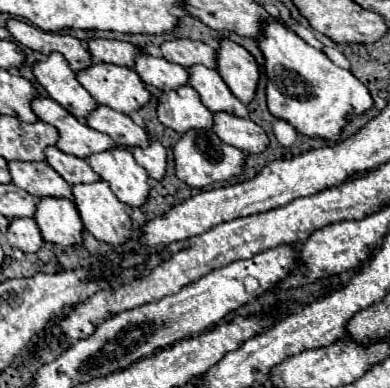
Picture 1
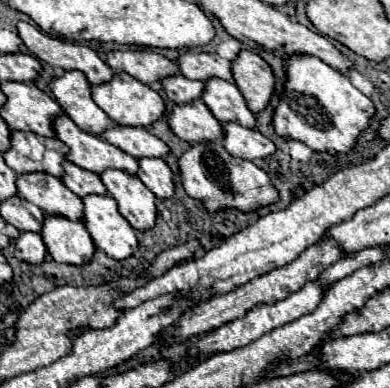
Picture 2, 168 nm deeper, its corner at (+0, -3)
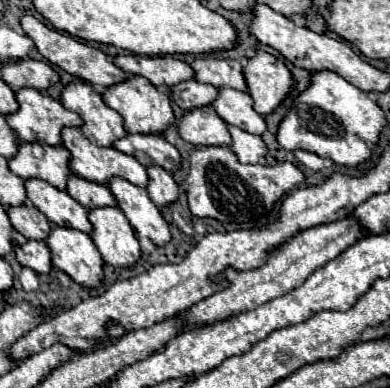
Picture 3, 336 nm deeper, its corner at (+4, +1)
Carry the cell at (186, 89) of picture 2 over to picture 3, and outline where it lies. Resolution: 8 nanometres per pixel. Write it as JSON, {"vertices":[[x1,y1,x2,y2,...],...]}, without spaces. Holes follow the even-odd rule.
{"vertices":[[185,80,171,90,173,102,181,110,195,110,201,106,213,104,213,100,219,96,219,90,211,84,201,84,197,80]]}

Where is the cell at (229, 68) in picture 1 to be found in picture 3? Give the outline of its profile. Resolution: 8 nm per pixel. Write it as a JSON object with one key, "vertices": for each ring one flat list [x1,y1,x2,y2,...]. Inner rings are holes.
{"vertices":[[261,50,249,60,243,74,249,86,249,94,255,102,255,110,261,116,269,116,295,86,289,68,273,54]]}

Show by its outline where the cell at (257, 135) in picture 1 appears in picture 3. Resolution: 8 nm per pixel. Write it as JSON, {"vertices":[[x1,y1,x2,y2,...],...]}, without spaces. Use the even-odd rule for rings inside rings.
{"vertices":[[229,126,229,132,231,132,231,138,233,138,231,150,237,154,239,162,257,164,259,158,263,158,267,154,267,146,261,140,261,136,243,132,241,128,235,128,235,126]]}

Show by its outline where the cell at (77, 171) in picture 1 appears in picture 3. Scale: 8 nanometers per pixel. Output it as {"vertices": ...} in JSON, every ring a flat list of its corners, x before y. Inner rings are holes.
{"vertices":[[71,176,69,184,67,184,67,194,71,198,75,198,81,206,85,206,87,210,93,208,105,208,105,206,117,206,113,194,109,192,107,186,83,180,79,176]]}

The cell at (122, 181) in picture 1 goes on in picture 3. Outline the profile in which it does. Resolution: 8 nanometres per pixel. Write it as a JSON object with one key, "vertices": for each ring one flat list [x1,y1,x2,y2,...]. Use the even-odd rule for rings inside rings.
{"vertices":[[113,178,109,182,109,190,139,238,149,238,157,246,165,246,171,240,169,224,151,202,145,188,133,186,123,178]]}

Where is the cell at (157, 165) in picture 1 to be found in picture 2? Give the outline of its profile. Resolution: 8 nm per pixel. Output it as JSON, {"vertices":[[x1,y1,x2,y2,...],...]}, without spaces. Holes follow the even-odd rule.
{"vertices":[[141,158,137,178,157,198,169,198,173,194,173,174,163,158]]}

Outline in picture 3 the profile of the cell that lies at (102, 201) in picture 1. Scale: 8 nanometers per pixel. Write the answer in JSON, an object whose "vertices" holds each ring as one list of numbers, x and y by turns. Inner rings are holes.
{"vertices":[[95,208,89,210,93,224,93,242,99,248,103,260,117,268,131,268,141,258,139,240,119,208]]}

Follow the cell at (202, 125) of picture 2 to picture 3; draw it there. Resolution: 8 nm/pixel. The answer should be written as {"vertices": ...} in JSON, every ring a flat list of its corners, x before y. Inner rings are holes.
{"vertices":[[203,106,187,112,179,122,179,134,195,146,231,146,227,122,213,110]]}

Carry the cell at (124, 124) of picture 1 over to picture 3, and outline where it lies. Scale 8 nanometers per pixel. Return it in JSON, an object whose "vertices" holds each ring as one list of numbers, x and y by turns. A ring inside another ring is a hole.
{"vertices":[[127,134,115,142,115,148,127,156,133,156,145,168,161,166,167,172,181,168,181,154,159,134]]}

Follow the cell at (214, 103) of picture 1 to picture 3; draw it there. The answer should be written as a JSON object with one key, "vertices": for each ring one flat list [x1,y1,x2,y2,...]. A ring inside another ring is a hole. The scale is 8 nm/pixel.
{"vertices":[[221,88,213,108,215,112,219,112,219,116,227,124,237,126,245,132,261,136,267,130,265,118,253,110,253,98,247,92,239,92,233,88]]}

